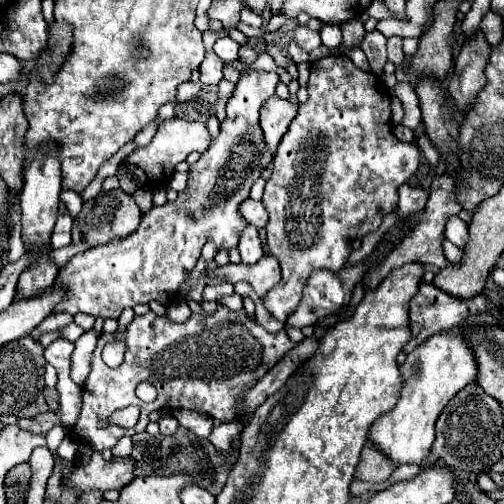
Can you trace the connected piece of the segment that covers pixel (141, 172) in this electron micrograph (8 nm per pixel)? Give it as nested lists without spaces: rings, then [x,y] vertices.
[[[170,118],[158,126],[158,132],[148,146],[134,150],[128,158],[124,158],[124,162],[118,168],[118,174],[130,174],[142,186],[148,186],[148,188],[166,186],[168,180],[172,178],[174,166],[178,162],[184,162],[190,152],[204,152],[208,146],[210,146],[210,134],[202,122],[188,122],[184,118]]]

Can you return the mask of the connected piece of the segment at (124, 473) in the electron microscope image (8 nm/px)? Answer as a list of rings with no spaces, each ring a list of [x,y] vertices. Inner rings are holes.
[[[92,452],[92,458],[74,468],[72,474],[68,474],[68,484],[90,492],[90,490],[122,490],[126,484],[134,480],[134,468],[136,462],[132,458],[112,458],[104,460],[100,452]]]

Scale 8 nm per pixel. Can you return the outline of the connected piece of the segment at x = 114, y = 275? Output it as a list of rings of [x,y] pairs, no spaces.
[[[242,72],[236,90],[226,104],[228,116],[220,126],[218,138],[200,156],[200,160],[190,166],[188,188],[178,194],[176,202],[152,206],[148,212],[144,212],[138,230],[128,234],[128,238],[94,246],[82,254],[76,254],[66,266],[62,266],[54,288],[46,290],[46,294],[62,288],[66,290],[66,300],[60,302],[54,312],[84,312],[96,318],[118,318],[124,308],[148,304],[150,300],[168,306],[176,298],[180,284],[194,270],[200,250],[208,238],[214,240],[216,248],[224,250],[238,244],[238,238],[246,226],[238,206],[248,198],[260,170],[272,160],[272,154],[264,146],[258,112],[274,94],[278,82],[280,78],[276,72]]]

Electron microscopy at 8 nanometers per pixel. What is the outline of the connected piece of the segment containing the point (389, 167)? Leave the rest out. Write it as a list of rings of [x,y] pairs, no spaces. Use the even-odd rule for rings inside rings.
[[[332,54],[332,56],[326,56],[326,58],[320,58],[316,60],[312,66],[310,66],[310,82],[308,82],[308,102],[306,104],[300,104],[300,110],[296,114],[296,118],[292,120],[288,132],[284,134],[280,146],[278,146],[278,152],[272,160],[272,176],[270,180],[266,182],[266,188],[264,188],[264,206],[268,210],[268,226],[266,226],[266,244],[268,244],[268,250],[272,256],[278,258],[280,266],[282,266],[282,280],[276,288],[272,288],[268,292],[268,296],[262,300],[264,306],[270,310],[270,314],[274,318],[278,318],[280,322],[286,322],[288,314],[298,306],[300,298],[302,298],[302,290],[306,286],[306,280],[310,276],[310,272],[314,270],[330,270],[330,272],[338,272],[344,262],[348,260],[350,252],[352,252],[352,242],[356,238],[362,238],[366,236],[368,232],[374,232],[380,224],[382,224],[382,218],[390,212],[394,212],[394,208],[398,206],[398,186],[404,184],[418,168],[418,158],[420,158],[420,152],[416,148],[416,144],[404,144],[402,140],[398,140],[394,134],[392,134],[392,126],[390,126],[390,96],[386,94],[386,88],[384,88],[384,82],[372,74],[372,72],[364,72],[364,70],[358,70],[350,58],[346,54]]]

